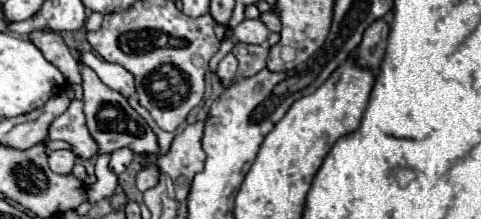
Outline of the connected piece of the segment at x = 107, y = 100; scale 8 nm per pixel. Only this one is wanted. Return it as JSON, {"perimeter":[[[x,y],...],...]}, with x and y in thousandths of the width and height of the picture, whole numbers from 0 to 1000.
{"perimeter":[[[168,311],[173,347],[173,466],[177,466],[177,530],[181,530],[181,584],[193,621],[193,639],[206,658],[206,694],[235,694],[243,676],[272,676],[277,694],[306,712],[306,703],[326,703],[326,630],[318,594],[306,575],[306,557],[268,484],[264,447],[252,438],[247,420],[231,411],[218,393],[206,347],[185,311]]]}

